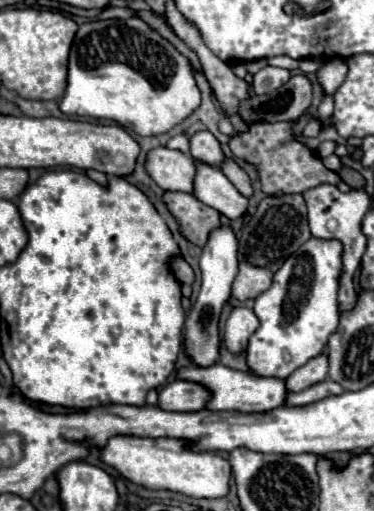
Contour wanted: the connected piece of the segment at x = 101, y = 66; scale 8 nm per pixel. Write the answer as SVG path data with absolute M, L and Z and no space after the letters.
M139 16L127 20L95 20L81 24L69 54L67 90L61 100L65 114L113 120L129 132L141 136L157 136L169 132L181 120L191 116L201 106L201 92L195 82L195 72L189 62L167 38L155 32Z

